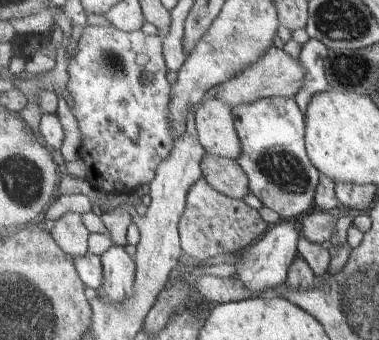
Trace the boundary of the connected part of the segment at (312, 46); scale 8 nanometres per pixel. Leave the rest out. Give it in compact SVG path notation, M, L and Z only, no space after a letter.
M310 37L302 48L299 57L306 70L306 79L294 99L304 113L315 93L331 88L327 82L327 76L325 76L325 58L327 56L329 56L329 47L319 38Z

